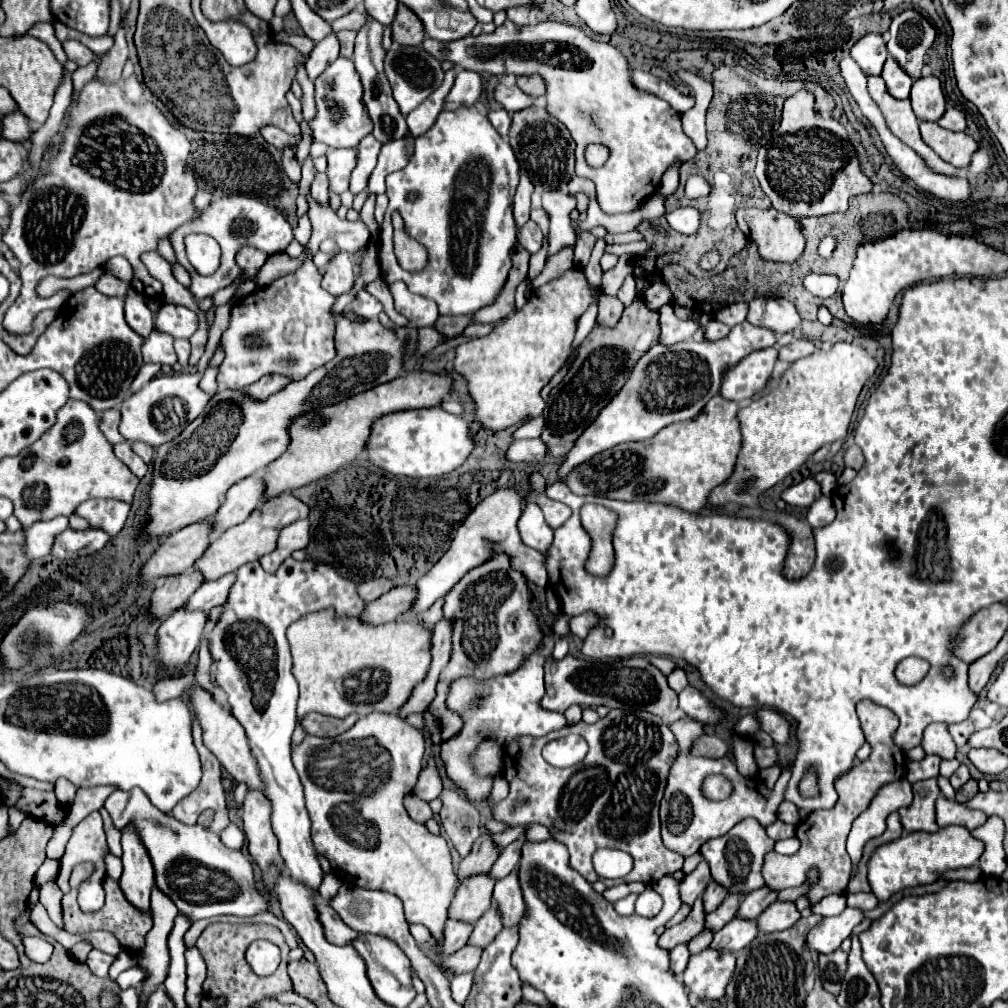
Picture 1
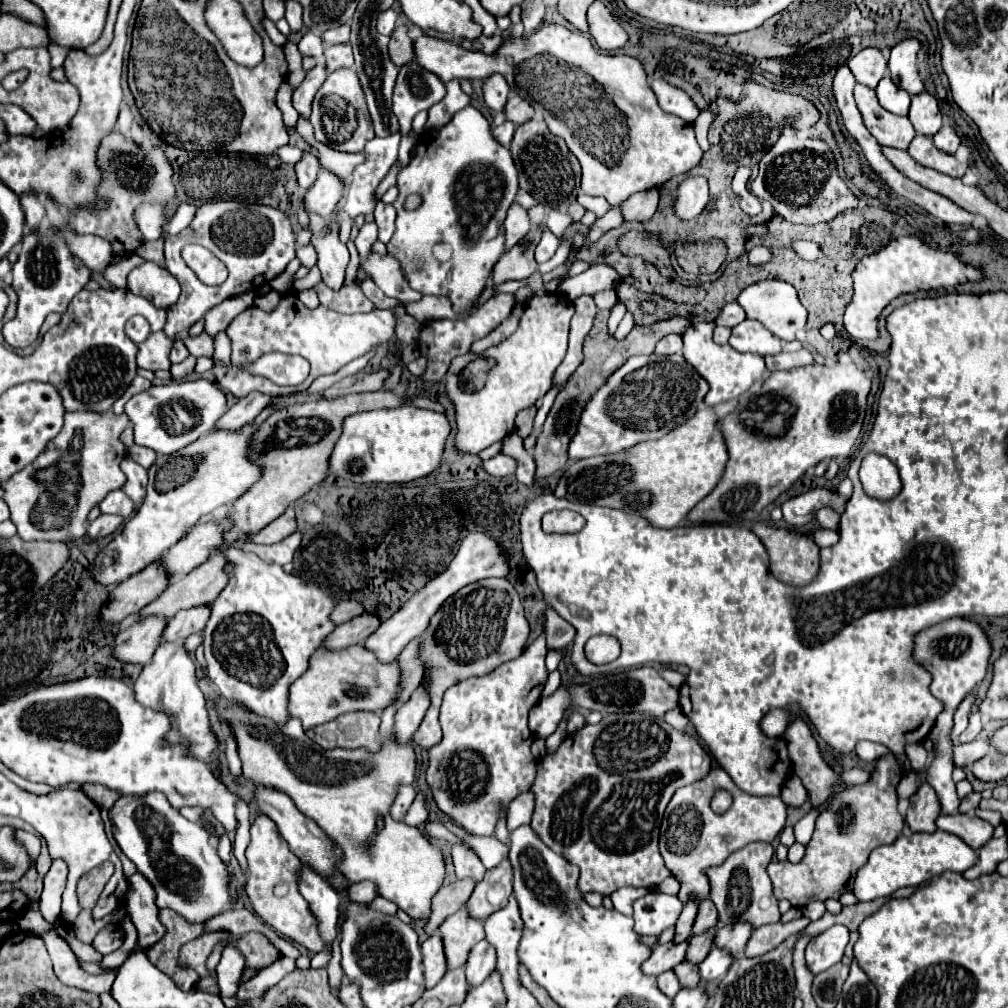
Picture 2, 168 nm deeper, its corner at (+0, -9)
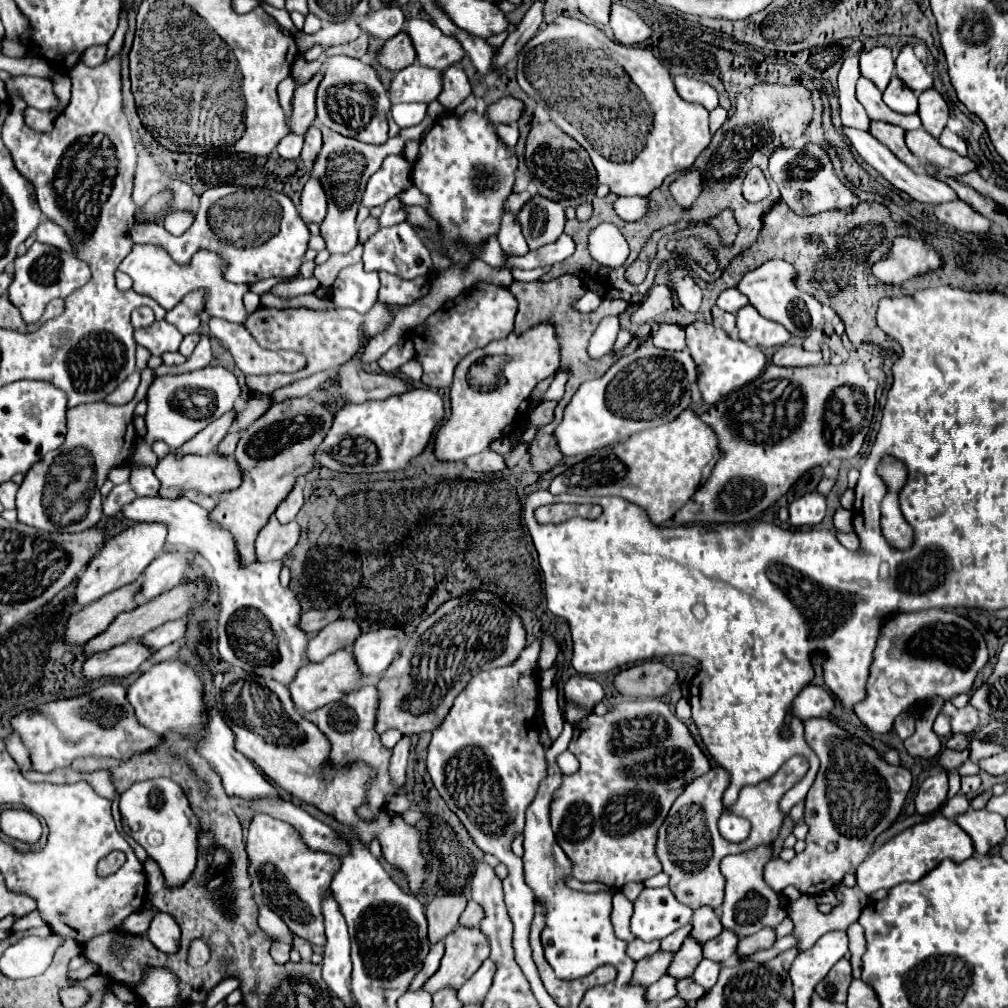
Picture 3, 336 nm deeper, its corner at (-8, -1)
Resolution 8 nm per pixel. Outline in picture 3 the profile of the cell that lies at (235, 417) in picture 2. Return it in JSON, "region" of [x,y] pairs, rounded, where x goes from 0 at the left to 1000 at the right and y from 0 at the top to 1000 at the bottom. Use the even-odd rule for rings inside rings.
{"region":[[[234,406],[222,410],[222,414],[210,418],[202,428],[198,428],[194,434],[185,438],[179,445],[175,445],[175,451],[194,449],[194,451],[206,451],[216,443],[216,439],[222,436],[222,432],[228,428],[230,420],[234,418]]]}

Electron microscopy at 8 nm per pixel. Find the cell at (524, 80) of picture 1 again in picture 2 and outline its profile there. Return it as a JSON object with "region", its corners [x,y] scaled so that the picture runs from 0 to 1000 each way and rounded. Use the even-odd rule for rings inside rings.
{"region":[[[510,94],[500,104],[500,116],[510,124],[518,124],[530,116],[530,108],[518,96]]]}

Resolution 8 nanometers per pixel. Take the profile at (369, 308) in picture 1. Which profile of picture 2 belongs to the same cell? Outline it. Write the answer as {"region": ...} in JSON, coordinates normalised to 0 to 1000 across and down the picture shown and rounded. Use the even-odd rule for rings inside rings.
{"region":[[[321,281],[312,283],[315,297],[321,305],[337,311],[365,311],[371,307],[371,303],[359,293],[357,285],[339,285],[335,289],[329,289]]]}

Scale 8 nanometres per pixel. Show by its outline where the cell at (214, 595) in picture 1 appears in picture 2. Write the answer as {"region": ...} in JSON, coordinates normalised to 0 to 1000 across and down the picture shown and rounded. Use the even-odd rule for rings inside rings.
{"region":[[[198,602],[198,604],[185,604],[175,608],[175,612],[167,614],[165,624],[163,624],[163,636],[181,636],[190,628],[196,628],[202,624],[204,616],[206,616],[206,602]]]}

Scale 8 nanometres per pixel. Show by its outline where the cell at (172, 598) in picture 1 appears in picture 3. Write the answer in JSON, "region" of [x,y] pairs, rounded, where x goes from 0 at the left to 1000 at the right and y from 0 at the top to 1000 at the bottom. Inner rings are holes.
{"region":[[[141,634],[125,636],[123,640],[113,640],[103,648],[91,650],[83,658],[85,674],[99,674],[99,672],[125,672],[139,664],[153,650],[153,644],[147,644]]]}

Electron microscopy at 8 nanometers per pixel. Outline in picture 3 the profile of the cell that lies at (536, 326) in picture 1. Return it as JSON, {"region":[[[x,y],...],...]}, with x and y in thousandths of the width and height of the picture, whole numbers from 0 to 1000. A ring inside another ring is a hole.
{"region":[[[536,320],[520,330],[506,330],[500,336],[488,338],[478,346],[470,346],[456,358],[450,368],[450,378],[446,386],[448,410],[435,426],[431,451],[438,457],[460,457],[486,443],[492,436],[504,434],[508,428],[522,420],[526,388],[540,376],[548,374],[556,364],[556,338],[552,334],[552,324],[548,320]],[[482,352],[502,352],[504,358],[498,362],[500,382],[488,388],[474,388],[464,382],[464,364]]]}

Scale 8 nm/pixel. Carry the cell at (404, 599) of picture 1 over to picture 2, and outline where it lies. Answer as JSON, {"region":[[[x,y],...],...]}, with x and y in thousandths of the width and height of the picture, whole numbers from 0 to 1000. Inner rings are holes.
{"region":[[[355,610],[349,612],[349,616],[343,616],[339,620],[333,620],[331,626],[321,634],[321,644],[333,646],[333,644],[343,644],[347,640],[357,640],[363,636],[365,630],[373,626],[377,620],[375,612],[371,610]]]}

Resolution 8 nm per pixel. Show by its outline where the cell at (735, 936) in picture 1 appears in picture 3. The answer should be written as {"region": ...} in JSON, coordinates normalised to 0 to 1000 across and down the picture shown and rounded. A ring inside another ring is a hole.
{"region":[[[696,951],[694,957],[690,959],[687,971],[696,977],[698,981],[706,981],[706,977],[710,975],[712,971],[712,965],[714,965],[714,959],[716,957],[710,957],[710,953],[702,953],[702,951]]]}

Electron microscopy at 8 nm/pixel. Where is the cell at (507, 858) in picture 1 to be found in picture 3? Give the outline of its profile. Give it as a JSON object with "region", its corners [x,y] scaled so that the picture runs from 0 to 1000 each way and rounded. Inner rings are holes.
{"region":[[[464,894],[460,906],[456,908],[456,918],[464,918],[464,920],[474,920],[474,916],[480,912],[480,902],[476,902],[476,898],[472,898],[470,894]]]}

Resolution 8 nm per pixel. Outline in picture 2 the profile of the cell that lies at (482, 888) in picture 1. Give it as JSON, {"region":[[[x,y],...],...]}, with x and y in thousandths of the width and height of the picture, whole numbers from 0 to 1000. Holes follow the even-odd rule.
{"region":[[[456,902],[448,910],[444,910],[437,918],[437,924],[438,924],[438,936],[440,936],[444,963],[460,959],[468,939],[480,932],[480,916],[468,914],[464,910],[464,906],[460,906],[460,902]]]}

